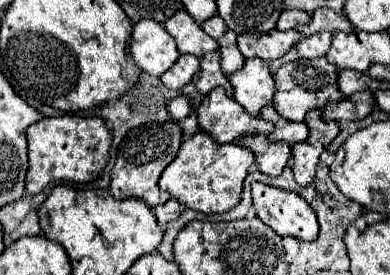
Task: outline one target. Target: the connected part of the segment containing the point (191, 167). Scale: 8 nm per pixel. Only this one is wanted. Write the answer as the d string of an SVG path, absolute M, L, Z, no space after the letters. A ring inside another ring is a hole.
M198 132L180 144L174 162L162 172L160 188L170 192L190 210L204 214L228 212L240 202L242 182L248 176L248 168L254 164L254 154L238 144L218 144L210 134Z

